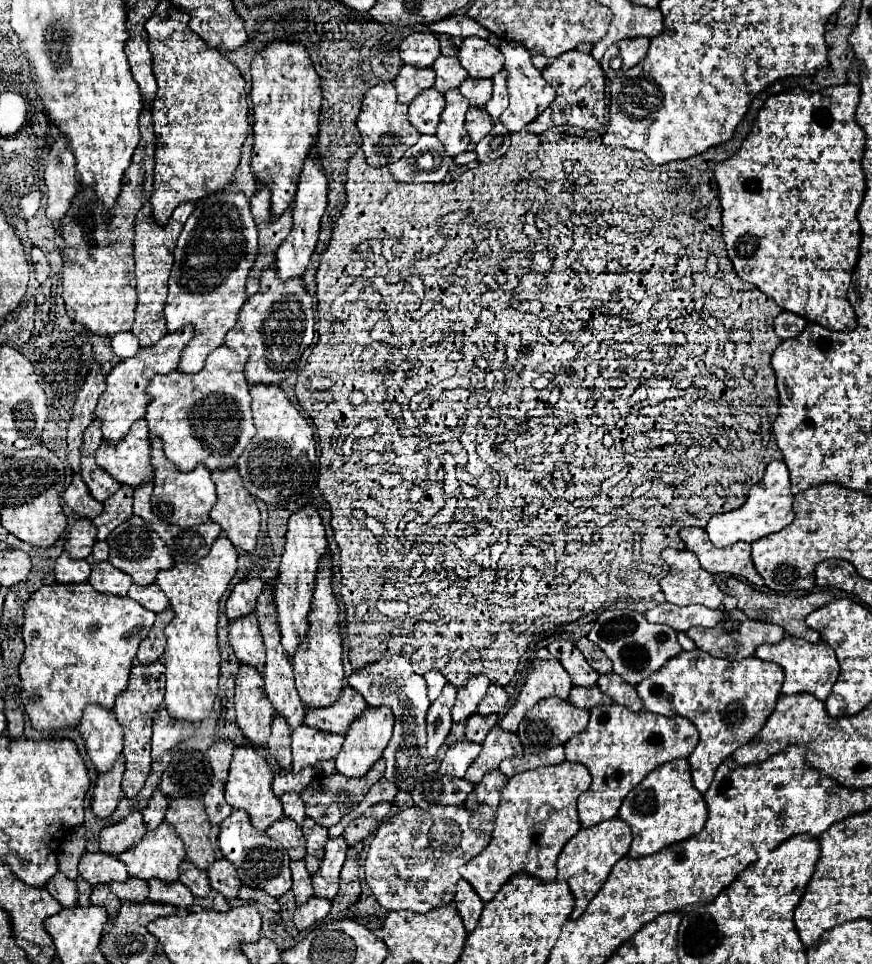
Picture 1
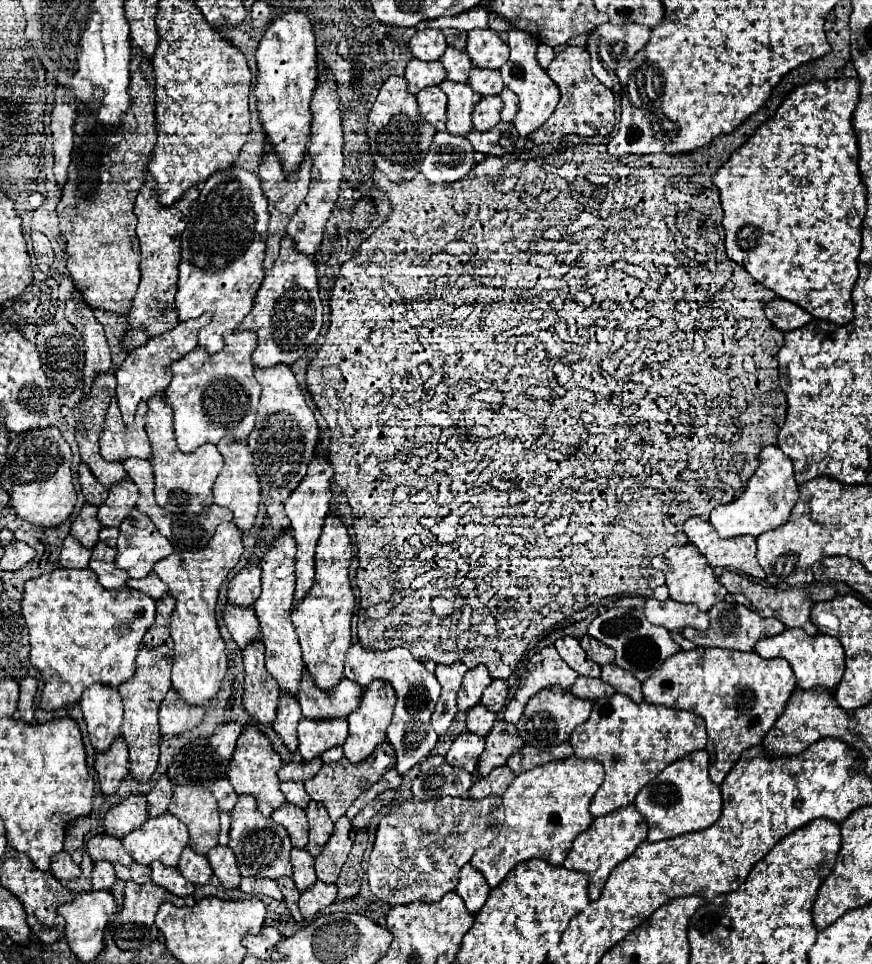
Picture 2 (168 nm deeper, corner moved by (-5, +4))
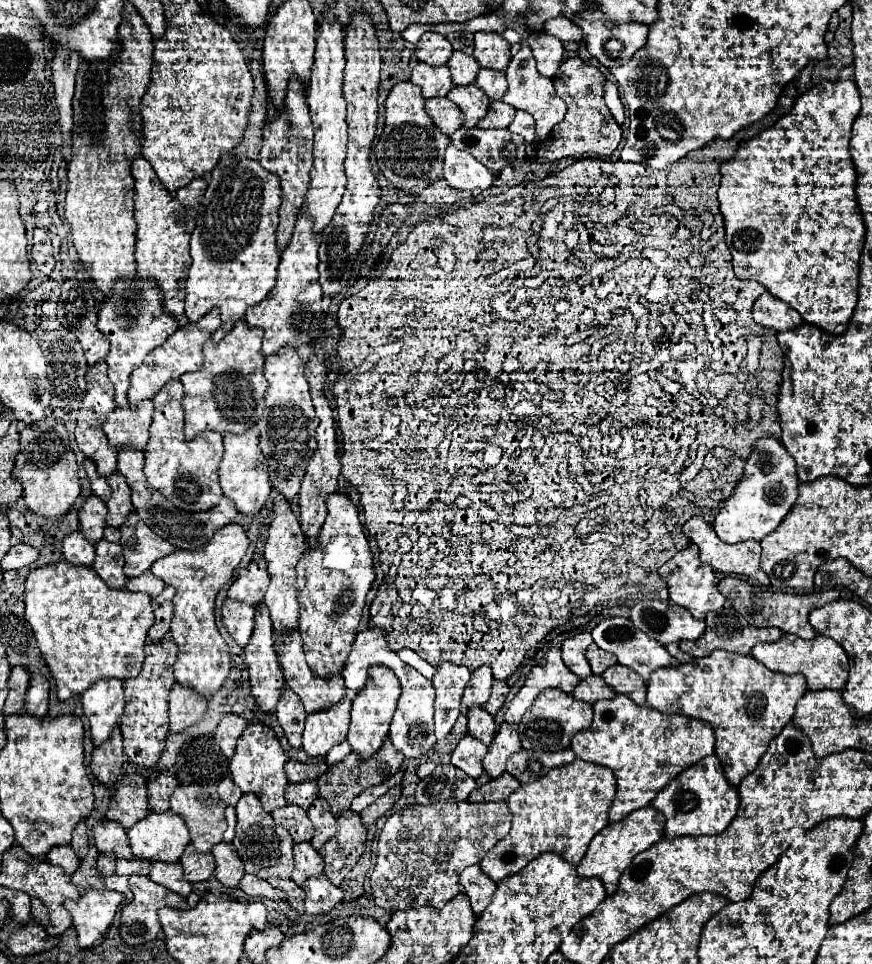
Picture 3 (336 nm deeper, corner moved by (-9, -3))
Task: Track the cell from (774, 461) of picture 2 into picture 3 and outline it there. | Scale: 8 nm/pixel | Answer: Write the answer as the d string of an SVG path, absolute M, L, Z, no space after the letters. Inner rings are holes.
M762 439L756 443L750 459L744 467L744 477L738 483L736 491L724 501L722 509L714 519L716 535L724 543L738 543L748 539L764 539L778 529L782 519L790 513L798 499L798 477L794 459L788 455L784 445L776 439Z

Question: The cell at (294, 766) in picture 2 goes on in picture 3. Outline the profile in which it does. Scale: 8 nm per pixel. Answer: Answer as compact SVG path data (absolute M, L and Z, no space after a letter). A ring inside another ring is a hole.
M288 761L286 763L286 777L290 783L302 783L302 781L312 781L324 775L328 769L326 763L300 763L300 761Z

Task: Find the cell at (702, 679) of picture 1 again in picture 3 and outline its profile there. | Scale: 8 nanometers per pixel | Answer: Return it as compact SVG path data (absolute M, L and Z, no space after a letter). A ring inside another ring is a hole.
M718 649L708 657L678 667L654 671L648 681L646 705L668 715L686 715L714 727L716 757L720 759L730 785L738 785L752 773L766 747L790 723L796 701L806 691L804 675L784 675L766 669L752 655L738 655Z

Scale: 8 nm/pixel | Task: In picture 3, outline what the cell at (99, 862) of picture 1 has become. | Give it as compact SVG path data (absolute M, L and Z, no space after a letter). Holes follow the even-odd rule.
M100 823L94 827L94 847L98 853L112 853L118 859L132 859L126 831L118 823Z

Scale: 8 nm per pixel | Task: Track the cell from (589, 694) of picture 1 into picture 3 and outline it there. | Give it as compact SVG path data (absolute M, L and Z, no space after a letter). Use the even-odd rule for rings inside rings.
M590 675L588 679L580 681L572 693L574 699L590 703L590 705L594 705L596 701L602 701L602 699L612 699L614 695L616 695L614 689L608 687L600 675Z

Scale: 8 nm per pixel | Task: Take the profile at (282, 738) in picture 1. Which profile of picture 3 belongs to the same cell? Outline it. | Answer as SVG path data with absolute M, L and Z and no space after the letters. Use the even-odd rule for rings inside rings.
M284 689L276 707L276 719L280 727L284 729L290 745L294 749L302 747L302 729L304 729L304 719L306 711L300 701L300 697L292 689Z

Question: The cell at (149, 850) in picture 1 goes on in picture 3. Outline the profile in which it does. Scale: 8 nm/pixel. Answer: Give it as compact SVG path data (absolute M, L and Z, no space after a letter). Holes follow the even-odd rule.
M172 811L148 813L140 823L128 829L130 849L138 859L178 863L190 833L182 817Z

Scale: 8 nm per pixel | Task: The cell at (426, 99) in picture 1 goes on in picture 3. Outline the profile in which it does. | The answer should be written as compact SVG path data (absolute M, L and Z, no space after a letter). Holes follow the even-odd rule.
M432 97L432 99L426 99L426 111L432 117L434 125L444 135L452 135L454 131L458 131L462 127L464 115L458 109L458 105L454 105L448 97Z

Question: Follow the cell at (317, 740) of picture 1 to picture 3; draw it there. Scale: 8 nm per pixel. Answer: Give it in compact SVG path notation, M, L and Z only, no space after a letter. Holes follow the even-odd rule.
M344 699L342 703L310 713L306 717L306 727L302 735L302 749L316 759L324 759L326 753L346 741L350 723L350 701Z

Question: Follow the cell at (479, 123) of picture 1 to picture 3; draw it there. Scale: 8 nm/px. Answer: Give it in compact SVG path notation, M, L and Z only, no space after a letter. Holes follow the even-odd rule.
M492 101L488 113L478 121L480 129L494 129L494 127L508 127L514 119L516 109L504 101Z

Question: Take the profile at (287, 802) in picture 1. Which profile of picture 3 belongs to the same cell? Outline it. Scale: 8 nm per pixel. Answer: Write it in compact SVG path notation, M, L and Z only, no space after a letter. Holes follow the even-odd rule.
M304 781L300 785L288 785L288 789L286 789L286 801L292 805L300 805L302 809L308 809L316 797L318 797L316 781Z

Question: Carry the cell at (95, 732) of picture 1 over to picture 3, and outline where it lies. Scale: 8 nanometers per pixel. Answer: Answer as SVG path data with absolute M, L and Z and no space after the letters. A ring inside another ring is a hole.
M100 679L82 695L84 715L90 721L92 743L98 747L108 741L112 729L124 713L124 685L118 679Z

